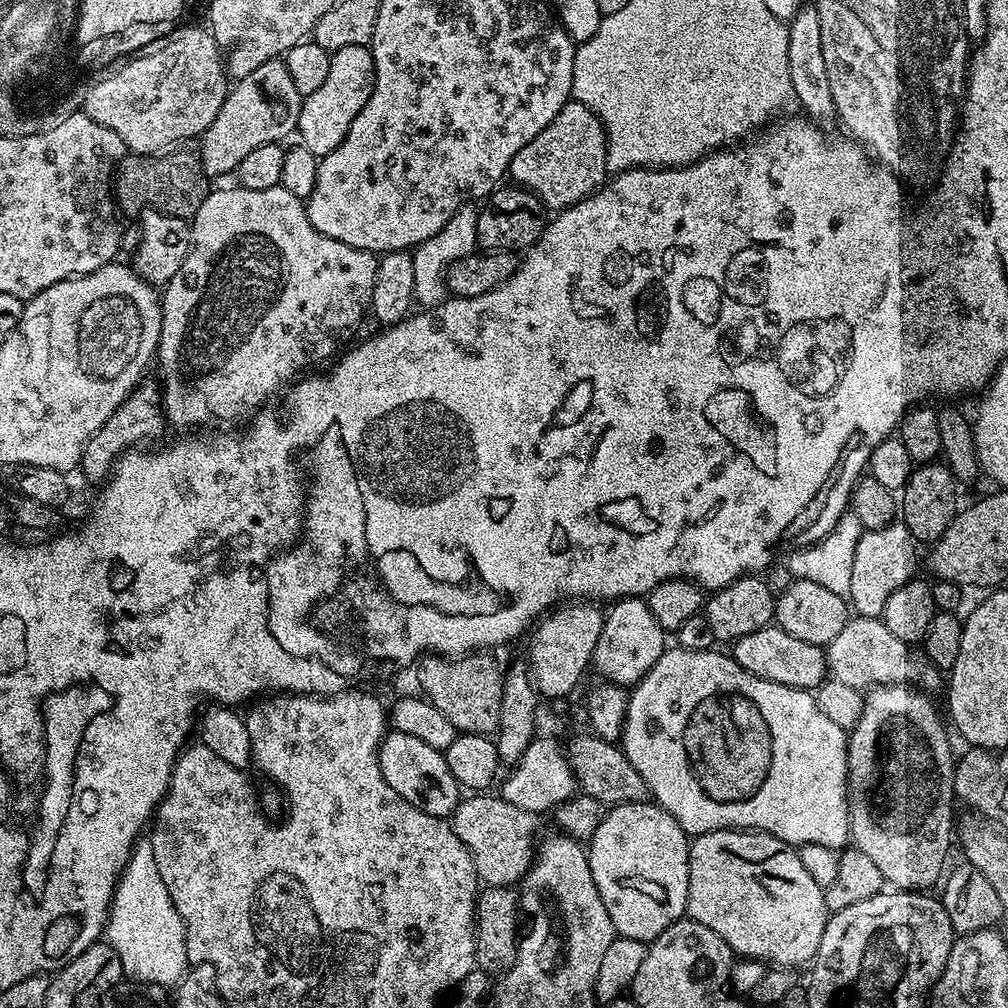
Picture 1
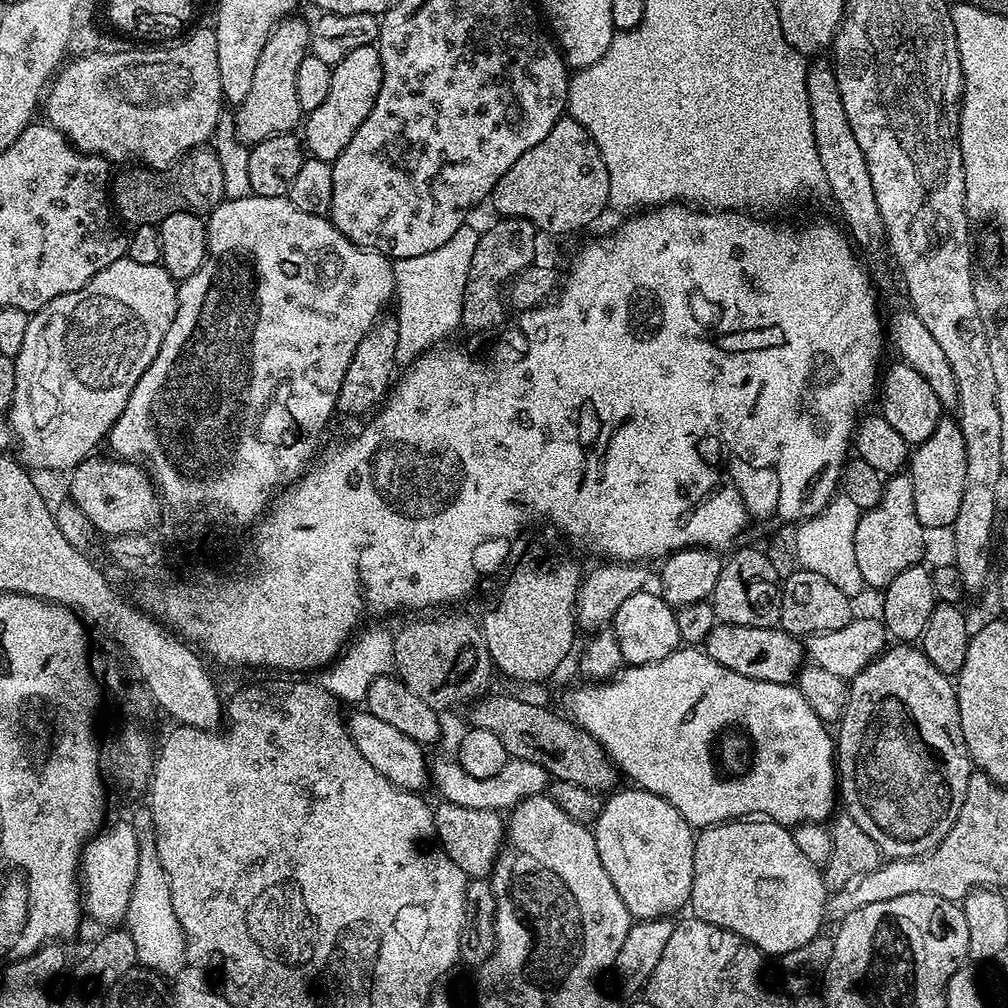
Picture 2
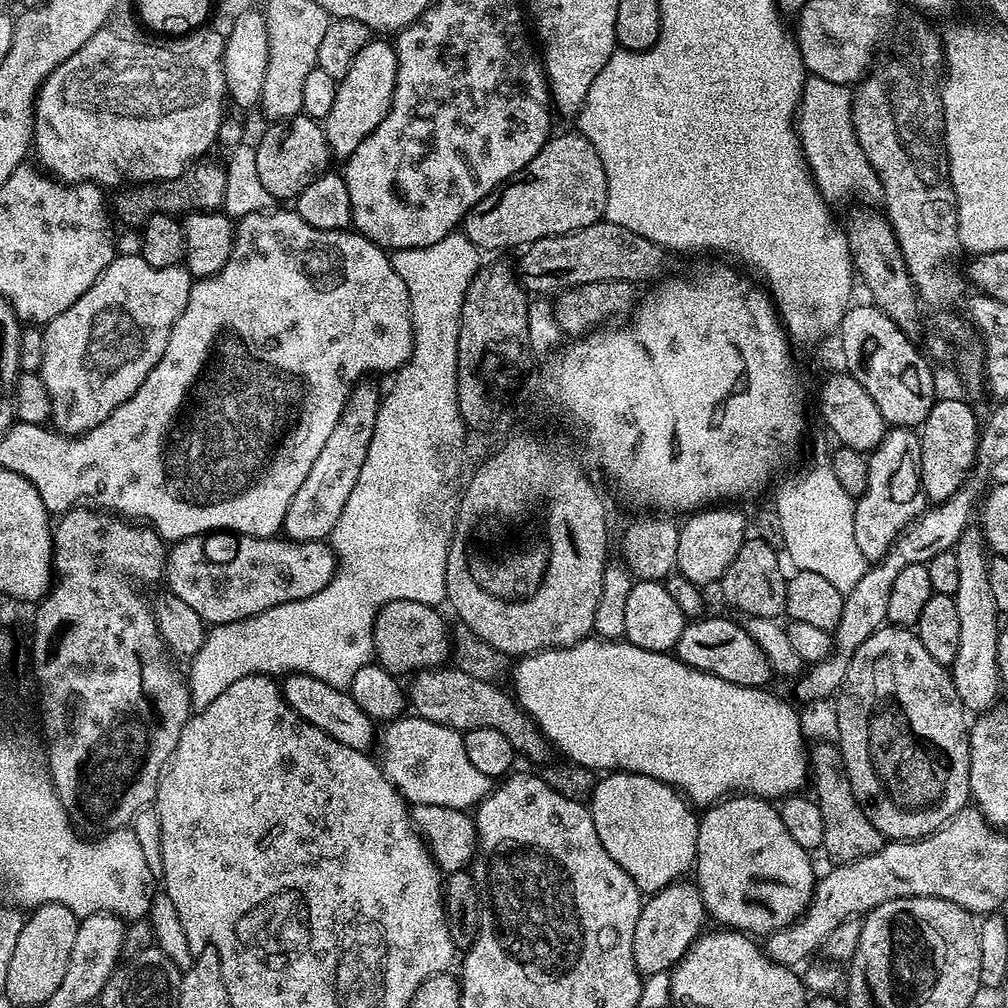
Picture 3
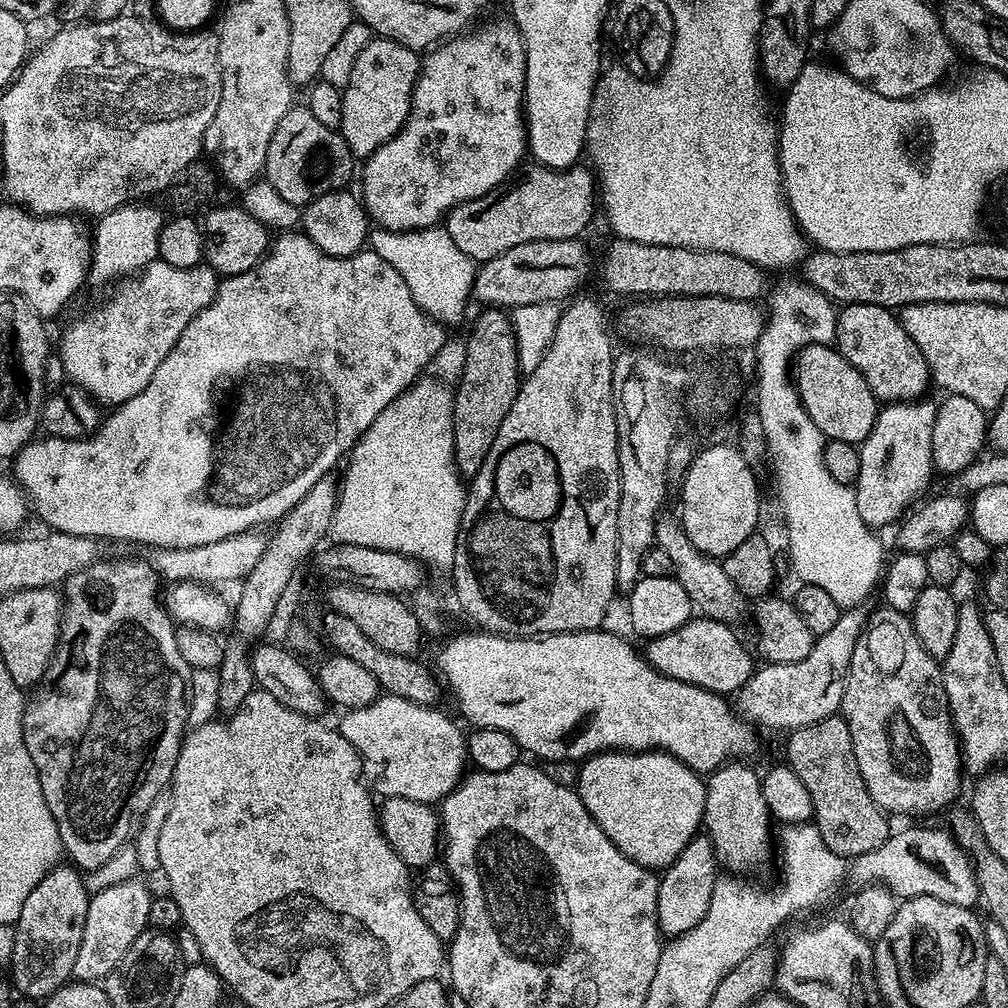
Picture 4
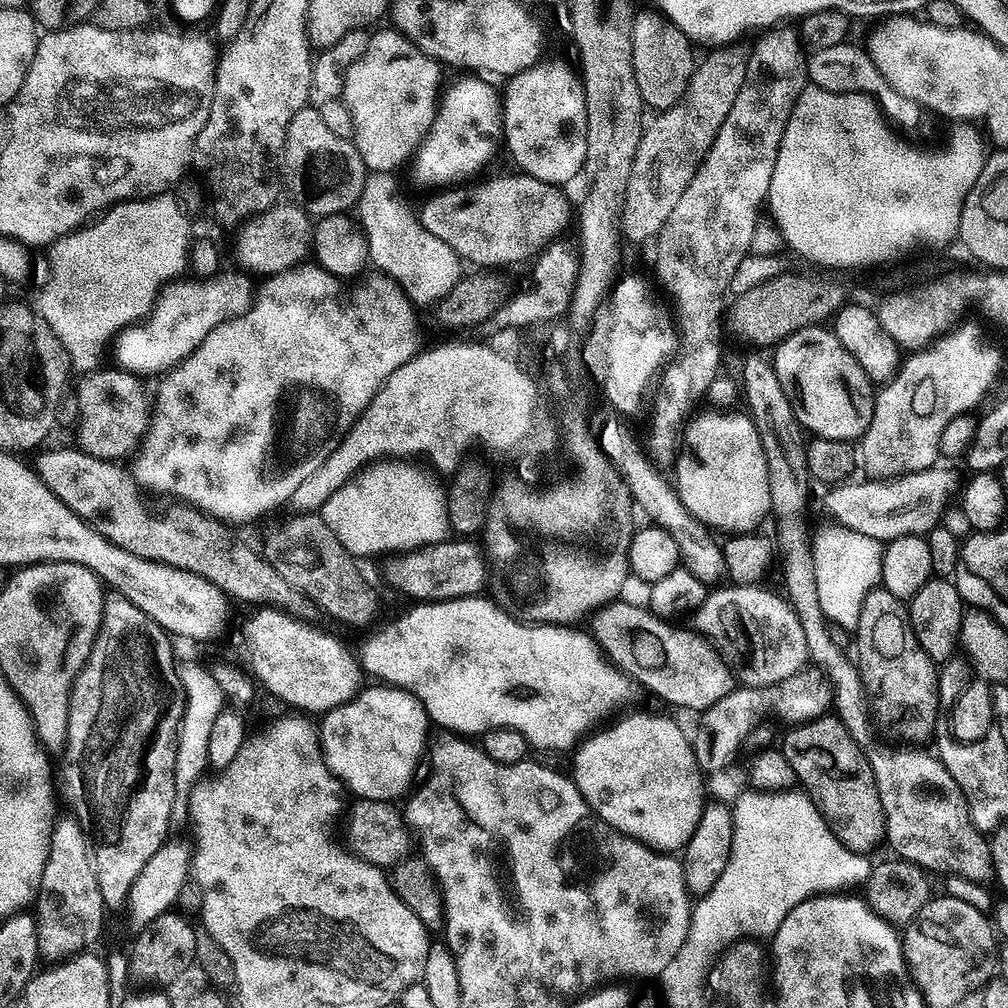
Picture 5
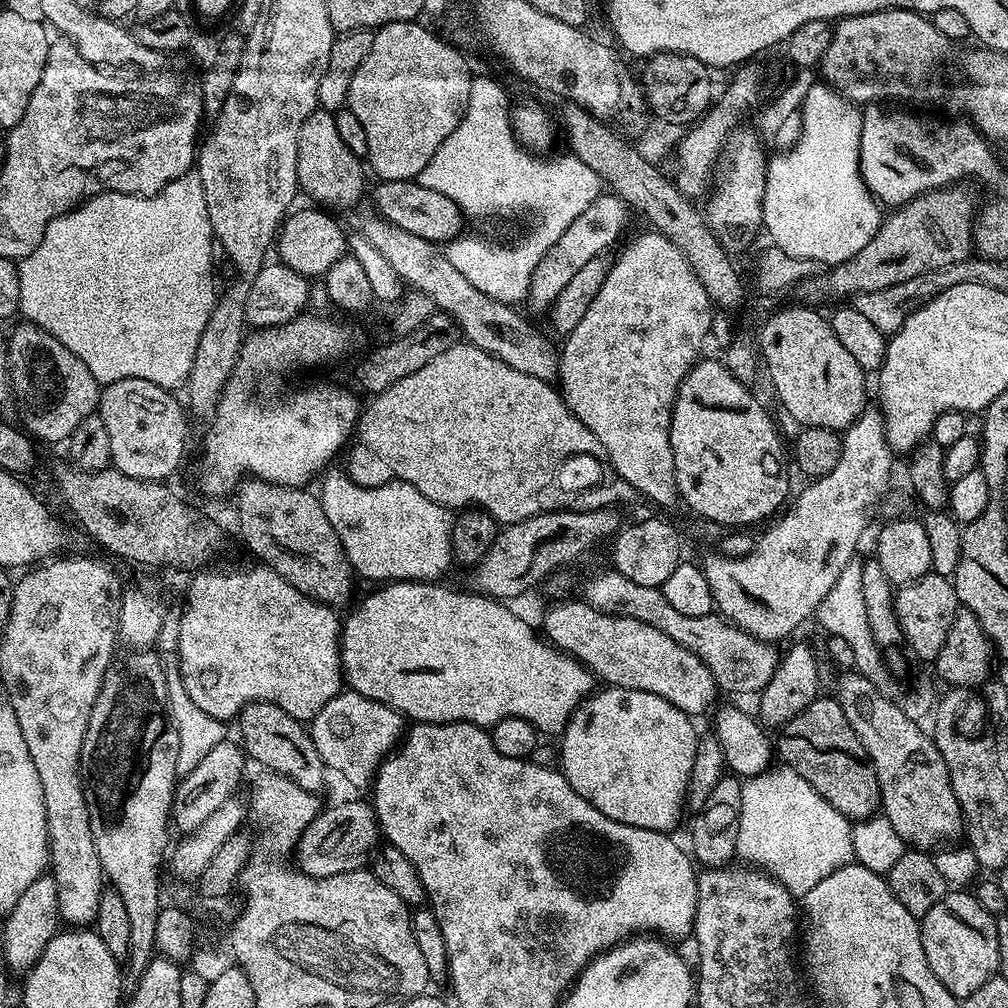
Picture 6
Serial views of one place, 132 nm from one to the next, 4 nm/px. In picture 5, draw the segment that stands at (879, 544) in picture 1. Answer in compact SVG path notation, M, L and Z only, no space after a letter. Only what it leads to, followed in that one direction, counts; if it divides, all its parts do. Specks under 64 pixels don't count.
M972 326L949 331L934 340L927 348L913 351L912 356L901 363L896 377L876 392L874 414L870 426L858 441L858 460L865 477L874 480L895 480L918 470L933 467L941 459L940 439L942 430L950 418L973 411L972 407L988 392L1000 366L1000 356L992 348L984 348L979 340L980 332Z

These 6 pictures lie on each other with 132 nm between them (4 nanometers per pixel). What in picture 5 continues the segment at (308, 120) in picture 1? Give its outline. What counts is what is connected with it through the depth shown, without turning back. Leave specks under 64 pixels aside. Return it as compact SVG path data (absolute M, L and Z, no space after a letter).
M372 32L368 38L366 54L350 66L344 83L342 97L345 106L350 110L350 118L354 118L354 134L352 140L358 154L362 158L364 167L369 172L388 171L395 173L398 168L411 161L416 150L426 138L430 126L436 117L438 97L442 92L440 84L441 65L429 58L414 42L407 40L401 32Z

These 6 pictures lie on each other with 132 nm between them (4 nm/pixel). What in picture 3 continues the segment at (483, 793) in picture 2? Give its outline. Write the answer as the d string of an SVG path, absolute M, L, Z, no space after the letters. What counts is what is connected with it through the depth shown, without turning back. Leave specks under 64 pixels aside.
M405 714L391 721L385 728L388 729L384 732L384 775L409 805L433 804L468 810L479 804L492 791L494 784L490 777L478 774L476 767L470 763L470 758L466 758L466 746L461 733L441 724L423 720L416 714Z

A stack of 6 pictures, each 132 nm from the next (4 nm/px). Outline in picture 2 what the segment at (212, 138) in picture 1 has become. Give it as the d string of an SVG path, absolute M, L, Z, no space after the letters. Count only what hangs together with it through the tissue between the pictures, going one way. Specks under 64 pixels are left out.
M289 18L283 20L262 46L258 67L254 69L254 82L244 95L244 101L235 109L237 138L251 146L271 136L282 136L293 131L301 123L302 113L298 106L298 66L302 58L309 55L307 23Z

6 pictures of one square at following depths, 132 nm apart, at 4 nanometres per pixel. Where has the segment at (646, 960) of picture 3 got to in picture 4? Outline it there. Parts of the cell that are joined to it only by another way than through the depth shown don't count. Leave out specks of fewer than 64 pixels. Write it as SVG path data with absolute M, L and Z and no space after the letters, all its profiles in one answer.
M706 834L696 835L671 867L665 869L660 880L656 915L663 935L670 938L678 937L702 922L710 908L710 899L719 872L720 863L712 840Z

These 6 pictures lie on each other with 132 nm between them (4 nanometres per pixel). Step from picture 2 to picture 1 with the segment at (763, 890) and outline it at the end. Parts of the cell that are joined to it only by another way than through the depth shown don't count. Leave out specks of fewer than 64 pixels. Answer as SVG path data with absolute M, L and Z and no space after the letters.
M722 828L719 832L707 832L695 837L688 846L688 910L687 915L691 919L702 922L702 926L710 926L718 938L722 938L732 947L737 957L753 956L756 960L769 960L767 963L782 968L799 969L800 964L807 965L816 957L818 946L822 942L822 930L826 930L826 922L829 918L829 910L824 901L824 889L810 878L810 874L802 866L802 858L799 851L793 845L774 838L769 832L759 830L737 830L734 828Z

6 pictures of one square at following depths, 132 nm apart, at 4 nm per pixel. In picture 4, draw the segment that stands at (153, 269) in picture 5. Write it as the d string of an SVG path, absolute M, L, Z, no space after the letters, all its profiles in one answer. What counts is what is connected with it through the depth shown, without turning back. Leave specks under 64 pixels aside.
M129 202L95 221L96 232L94 228L92 236L91 283L104 284L107 280L127 278L139 273L141 268L157 259L159 235L162 234L166 216L148 204L151 203Z

